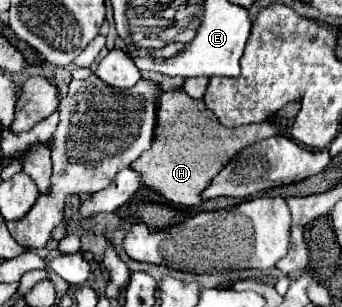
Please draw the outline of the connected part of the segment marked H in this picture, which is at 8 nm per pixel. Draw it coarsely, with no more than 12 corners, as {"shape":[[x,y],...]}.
{"shape":[[164,91],[158,137],[132,167],[178,205],[200,205],[234,155],[278,135],[228,129],[202,99]]}

